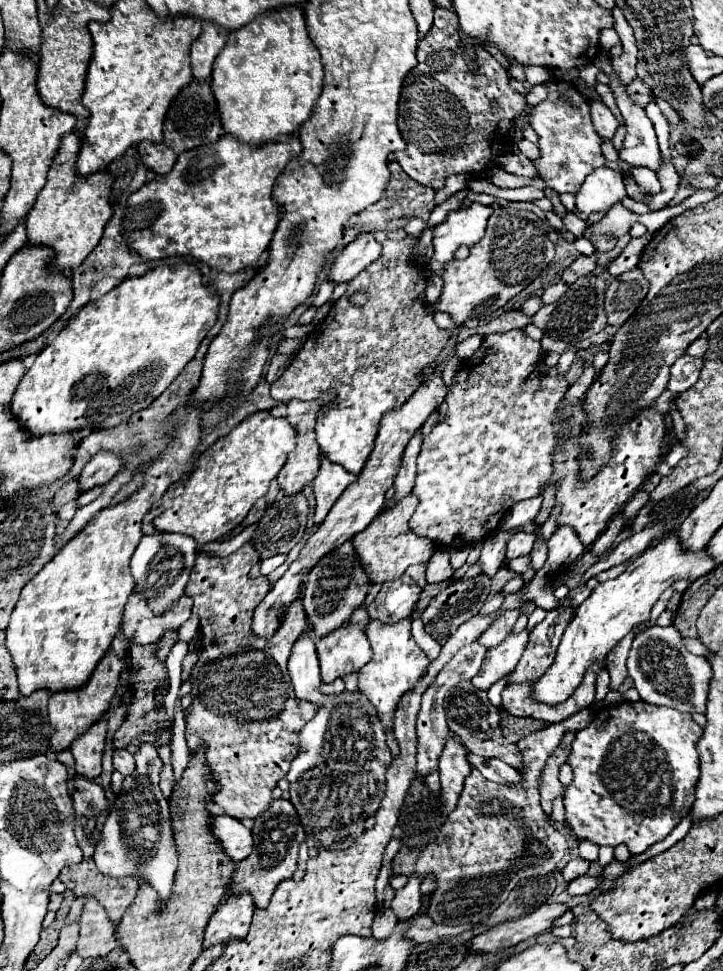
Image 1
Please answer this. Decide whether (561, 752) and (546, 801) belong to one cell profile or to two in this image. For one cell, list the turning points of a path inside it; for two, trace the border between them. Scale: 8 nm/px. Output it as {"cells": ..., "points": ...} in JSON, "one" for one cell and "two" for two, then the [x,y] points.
{"cells":"one","points":[[559,760],[551,776]]}

